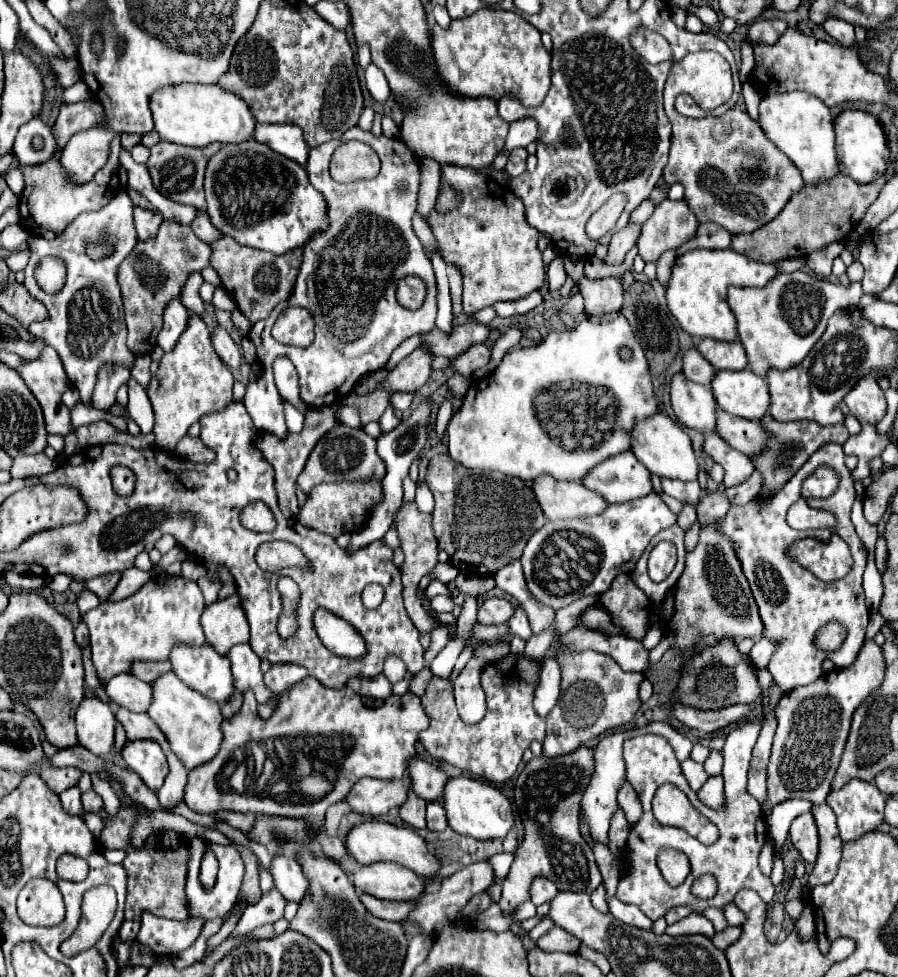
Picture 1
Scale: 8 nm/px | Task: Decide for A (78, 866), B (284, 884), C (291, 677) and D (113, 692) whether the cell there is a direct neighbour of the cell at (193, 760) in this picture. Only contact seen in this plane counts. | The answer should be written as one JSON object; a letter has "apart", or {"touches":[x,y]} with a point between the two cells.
{"A":"apart","B":"apart","C":"apart","D":{"touches":[151,697]}}

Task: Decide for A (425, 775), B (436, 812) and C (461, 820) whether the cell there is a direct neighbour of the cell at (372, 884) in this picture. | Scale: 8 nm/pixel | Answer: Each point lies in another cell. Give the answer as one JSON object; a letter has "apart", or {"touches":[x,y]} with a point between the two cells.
{"A":"apart","B":"apart","C":"apart"}

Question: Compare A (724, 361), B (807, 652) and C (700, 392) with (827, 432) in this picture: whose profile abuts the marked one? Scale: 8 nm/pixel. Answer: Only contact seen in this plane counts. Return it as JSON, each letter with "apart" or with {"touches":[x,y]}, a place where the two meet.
{"A":"apart","B":{"touches":[807,460]},"C":"apart"}

